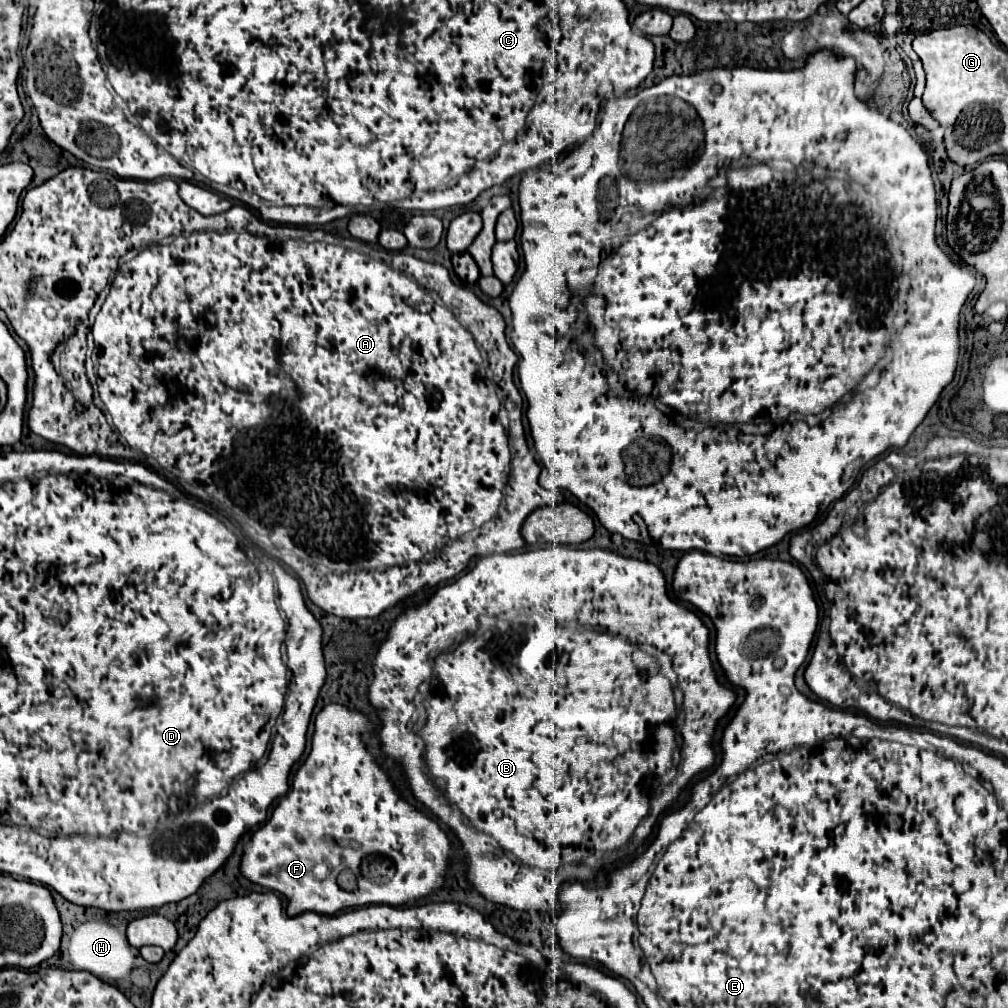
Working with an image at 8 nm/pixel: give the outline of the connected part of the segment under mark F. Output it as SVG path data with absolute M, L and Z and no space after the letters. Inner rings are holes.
M340 703L326 705L318 713L318 725L312 737L312 751L302 767L296 771L292 791L288 791L286 797L280 799L270 821L266 821L244 845L244 857L240 863L244 877L252 883L286 895L290 901L288 915L296 915L302 911L334 915L350 907L374 903L406 905L430 895L444 885L450 839L426 813L404 803L404 799L396 793L392 781L374 763L374 757L364 745L366 733L370 733L372 729L374 727L366 719L366 715L346 709ZM344 869L356 873L358 887L354 891L344 891L336 883L338 873Z

